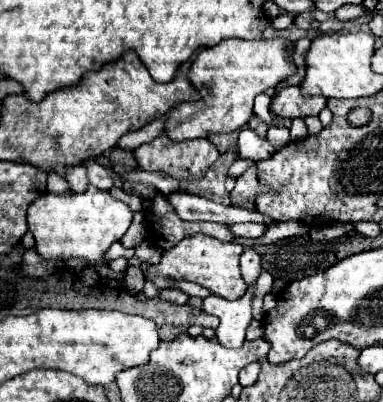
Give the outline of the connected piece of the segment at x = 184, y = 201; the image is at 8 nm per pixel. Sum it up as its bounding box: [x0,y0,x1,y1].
[168,193,272,225]

